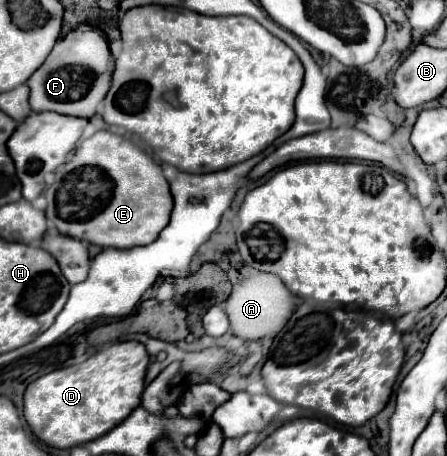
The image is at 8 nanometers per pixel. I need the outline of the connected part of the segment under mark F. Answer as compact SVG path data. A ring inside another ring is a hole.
M82 24L56 42L46 62L26 82L30 86L30 106L34 112L52 110L60 114L90 118L108 94L112 72L114 56L110 52L108 38L102 30L90 24Z

